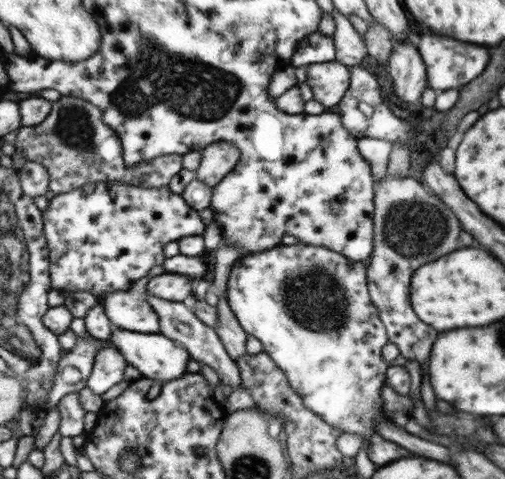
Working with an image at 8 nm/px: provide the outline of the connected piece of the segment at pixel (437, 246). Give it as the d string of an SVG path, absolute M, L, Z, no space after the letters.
M388 174L382 180L376 180L375 185L375 211L374 211L374 224L375 224L375 247L373 255L366 262L368 288L371 290L371 298L373 305L379 310L380 320L387 330L388 343L395 344L400 350L401 356L407 360L417 360L419 363L429 360L429 352L431 346L437 338L437 330L427 326L425 322L421 322L409 302L409 284L411 284L411 276L413 272L433 260L439 258L413 258L413 256L443 256L449 254L453 250L459 250L459 232L461 232L461 224L457 220L457 216L447 208L444 201L439 200L439 196L433 196L425 190L425 186L421 186L416 179L409 177L408 179L387 179Z

